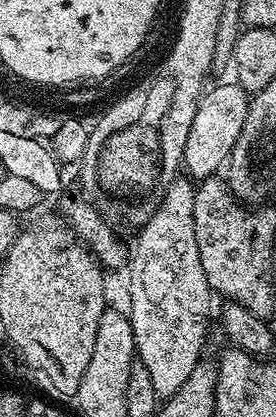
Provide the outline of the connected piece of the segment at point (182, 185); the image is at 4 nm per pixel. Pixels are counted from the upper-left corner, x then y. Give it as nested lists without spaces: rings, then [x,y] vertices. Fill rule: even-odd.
[[[177,177],[169,185],[157,213],[149,217],[144,227],[138,228],[139,240],[135,243],[135,251],[130,252],[131,284],[127,291],[131,294],[131,311],[129,318],[133,325],[135,338],[135,354],[138,362],[149,369],[149,377],[153,381],[153,389],[160,397],[177,393],[185,381],[189,381],[189,373],[204,358],[203,338],[207,335],[207,322],[211,319],[211,299],[213,292],[205,277],[205,269],[201,269],[201,253],[197,253],[197,237],[193,229],[193,201],[196,184],[187,177]]]

